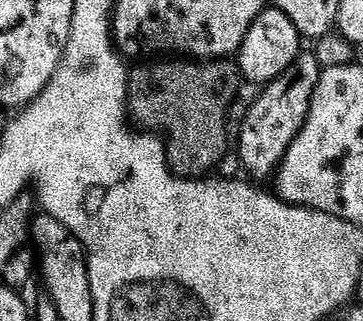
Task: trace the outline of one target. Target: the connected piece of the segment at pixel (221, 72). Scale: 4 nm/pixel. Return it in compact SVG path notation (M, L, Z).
M225 58L213 60L146 60L129 71L126 79L126 108L128 118L135 127L141 128L146 132L153 132L161 136L166 143L166 162L170 165L170 171L177 174L179 178L189 178L191 180L202 180L207 177L222 162L222 157L226 154L226 117L230 114L230 105L234 102L234 97L238 94L238 89L244 86L244 79L238 71L237 61Z

